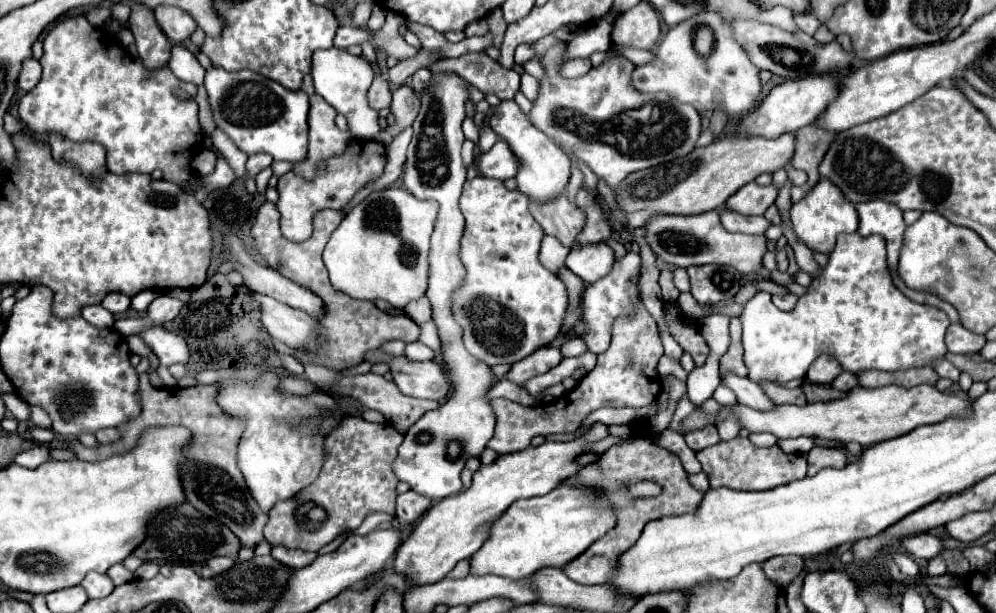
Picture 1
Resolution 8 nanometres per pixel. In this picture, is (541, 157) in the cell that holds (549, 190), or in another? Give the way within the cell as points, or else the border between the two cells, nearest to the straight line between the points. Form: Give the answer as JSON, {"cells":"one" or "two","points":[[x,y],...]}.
{"cells":"one","points":[[545,174]]}

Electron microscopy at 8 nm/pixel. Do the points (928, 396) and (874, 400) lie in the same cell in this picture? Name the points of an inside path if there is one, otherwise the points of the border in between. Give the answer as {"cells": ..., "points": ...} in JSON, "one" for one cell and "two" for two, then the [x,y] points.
{"cells":"one","points":[[908,402]]}

